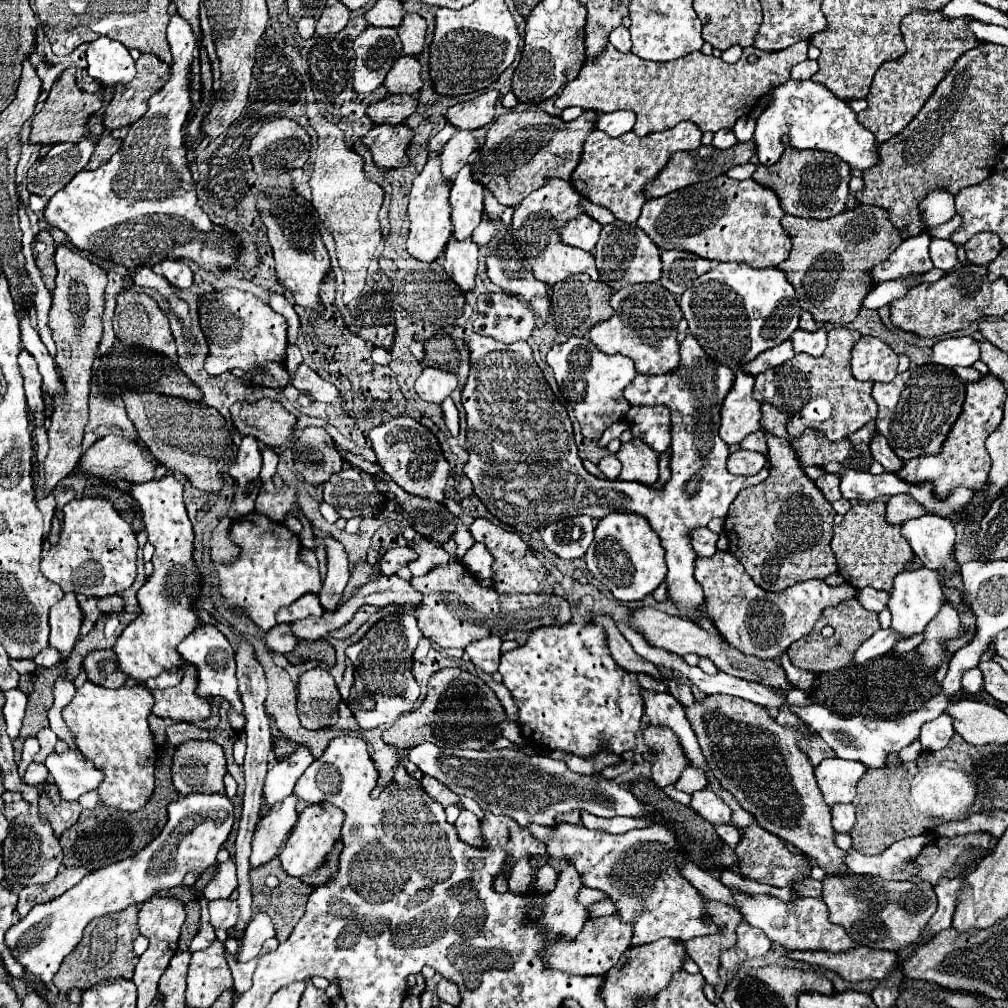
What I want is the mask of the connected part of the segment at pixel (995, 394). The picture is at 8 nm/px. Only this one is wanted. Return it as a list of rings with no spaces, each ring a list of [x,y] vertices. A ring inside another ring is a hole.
[[[987,374],[983,380],[967,384],[967,398],[963,404],[963,412],[957,418],[949,438],[943,444],[943,452],[935,456],[923,456],[913,458],[905,462],[905,468],[897,472],[905,482],[933,482],[937,488],[937,494],[945,496],[949,490],[957,486],[965,486],[971,490],[979,490],[989,474],[991,458],[985,450],[987,436],[997,430],[997,426],[1003,420],[1003,404],[1007,398],[1007,390],[1003,388],[1001,380],[997,380],[993,374]]]

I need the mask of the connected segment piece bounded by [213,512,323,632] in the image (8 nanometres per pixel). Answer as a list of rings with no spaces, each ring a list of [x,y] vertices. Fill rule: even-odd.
[[[251,512],[243,518],[233,520],[229,538],[241,548],[241,552],[231,564],[213,564],[219,576],[221,600],[233,614],[247,616],[263,632],[271,630],[277,624],[275,614],[279,608],[291,606],[305,594],[321,592],[323,580],[319,570],[301,562],[299,554],[303,546],[299,542],[299,536],[293,534],[285,524],[275,522],[259,512]]]

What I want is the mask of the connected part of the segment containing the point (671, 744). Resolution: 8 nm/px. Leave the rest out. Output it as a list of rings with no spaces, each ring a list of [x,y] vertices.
[[[647,726],[643,732],[645,746],[653,752],[653,766],[651,766],[651,780],[655,786],[665,788],[675,784],[681,772],[689,766],[685,758],[685,750],[681,742],[675,738],[673,730]]]

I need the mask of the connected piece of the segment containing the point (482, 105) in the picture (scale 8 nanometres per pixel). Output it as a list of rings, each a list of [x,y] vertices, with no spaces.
[[[495,90],[485,92],[475,102],[467,100],[461,104],[455,104],[447,110],[445,118],[449,124],[453,124],[459,130],[477,130],[489,124],[495,118],[495,102],[499,94]]]

